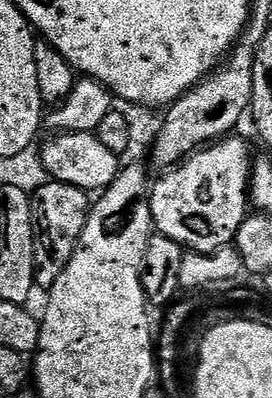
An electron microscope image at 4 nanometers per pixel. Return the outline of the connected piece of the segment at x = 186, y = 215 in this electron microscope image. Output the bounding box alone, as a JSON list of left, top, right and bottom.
[151,137,254,254]

